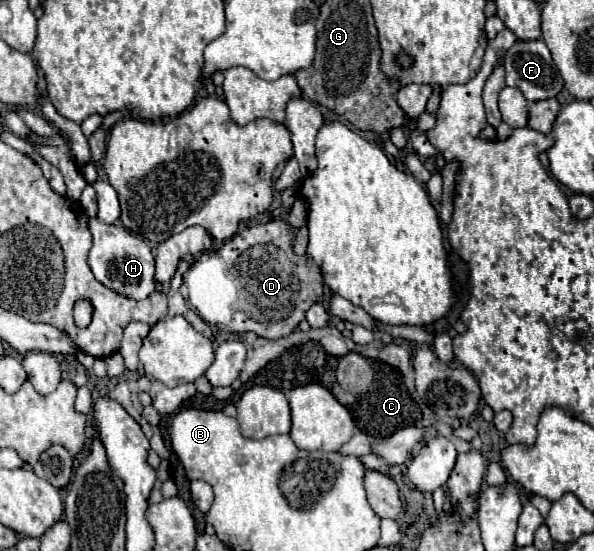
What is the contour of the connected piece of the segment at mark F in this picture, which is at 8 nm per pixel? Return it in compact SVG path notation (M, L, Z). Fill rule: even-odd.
M518 39L508 51L506 51L506 85L508 87L516 87L524 93L524 97L528 99L528 103L534 101L542 101L542 99L552 99L562 91L562 77L558 75L558 71L554 69L552 63L552 55L548 51L548 47L544 45L542 39L534 39L534 41L522 41Z

